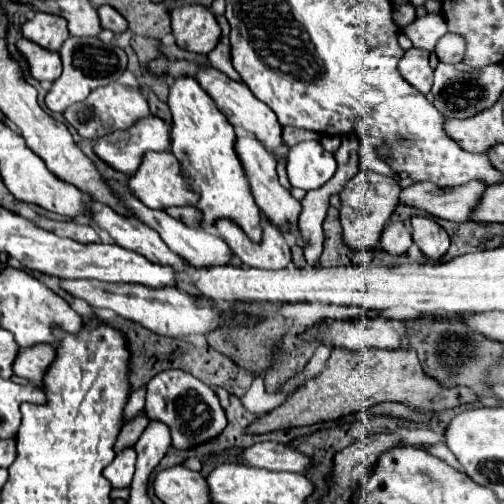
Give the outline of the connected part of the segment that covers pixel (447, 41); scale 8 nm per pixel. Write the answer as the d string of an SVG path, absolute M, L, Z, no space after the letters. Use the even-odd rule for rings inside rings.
M446 34L440 38L440 42L436 44L434 52L438 54L438 58L442 62L448 62L448 64L458 64L462 62L464 58L464 52L466 52L466 40L460 36L460 34Z

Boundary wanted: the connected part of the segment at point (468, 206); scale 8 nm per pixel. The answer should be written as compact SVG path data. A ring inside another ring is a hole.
M470 180L468 184L462 184L458 188L438 188L430 182L416 182L402 190L400 202L422 208L438 218L464 222L472 218L472 212L480 202L486 186L488 184L482 180Z

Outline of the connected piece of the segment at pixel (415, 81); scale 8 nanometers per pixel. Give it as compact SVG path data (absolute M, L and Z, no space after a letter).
M410 48L404 52L398 70L400 74L422 94L428 94L432 88L432 68L428 64L428 52L420 48Z

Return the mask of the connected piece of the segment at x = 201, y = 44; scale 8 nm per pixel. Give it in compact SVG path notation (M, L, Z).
M184 4L174 8L172 14L172 34L184 50L198 54L208 54L220 38L220 26L208 6Z

